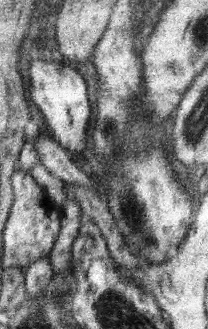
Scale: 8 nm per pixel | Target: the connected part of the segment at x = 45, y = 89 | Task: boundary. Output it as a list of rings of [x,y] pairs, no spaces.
[[[33,58],[31,69],[31,99],[47,121],[47,127],[55,141],[59,142],[71,155],[81,153],[87,145],[89,119],[91,119],[92,105],[87,95],[86,83],[83,76],[73,71],[68,64],[59,65],[47,59]]]

